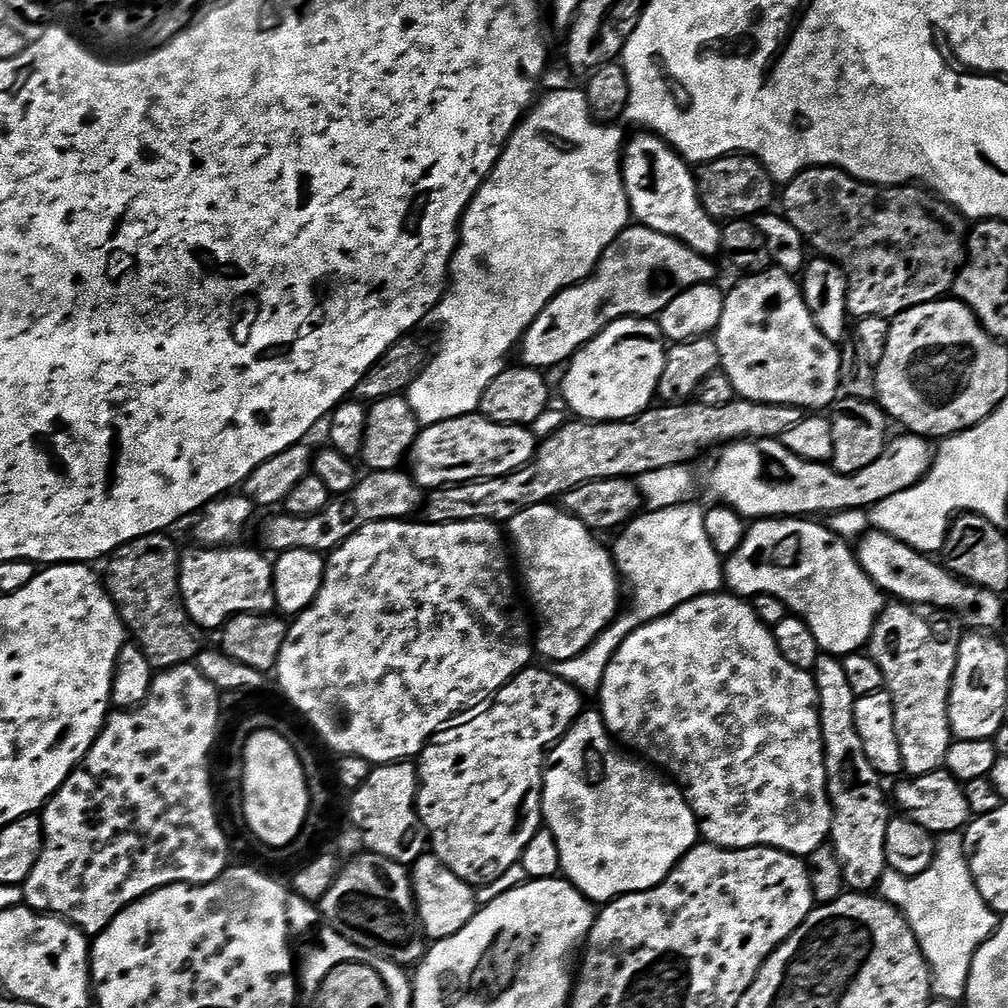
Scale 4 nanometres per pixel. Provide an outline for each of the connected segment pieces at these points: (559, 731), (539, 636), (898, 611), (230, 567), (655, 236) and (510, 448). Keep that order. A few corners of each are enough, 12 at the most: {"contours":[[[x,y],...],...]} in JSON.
{"contours":[[[529,666],[418,757],[431,855],[520,863],[582,693]],[[552,502],[506,532],[548,662],[582,654],[622,608],[592,529]],[[885,603],[867,651],[909,777],[939,772],[962,635]],[[245,546],[180,557],[180,598],[202,630],[277,611],[273,561]],[[625,228],[525,330],[519,363],[567,365],[615,320],[713,283],[709,257]],[[473,414],[421,427],[419,488],[497,480],[535,458],[531,427]]]}

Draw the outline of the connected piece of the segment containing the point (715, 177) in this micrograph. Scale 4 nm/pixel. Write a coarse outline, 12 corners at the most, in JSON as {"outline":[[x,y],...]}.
{"outline":[[754,156],[699,165],[696,189],[717,222],[755,218],[778,184]]}

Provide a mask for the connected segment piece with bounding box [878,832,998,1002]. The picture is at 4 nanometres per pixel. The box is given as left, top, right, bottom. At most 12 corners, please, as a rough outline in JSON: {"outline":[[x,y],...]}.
{"outline":[[947,832],[922,874],[885,870],[932,971],[960,1002],[998,913],[978,894],[966,840]]}

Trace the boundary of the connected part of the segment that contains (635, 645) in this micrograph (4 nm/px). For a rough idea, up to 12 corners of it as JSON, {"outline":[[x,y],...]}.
{"outline":[[718,591],[598,693],[720,848],[829,843],[816,678]]}

